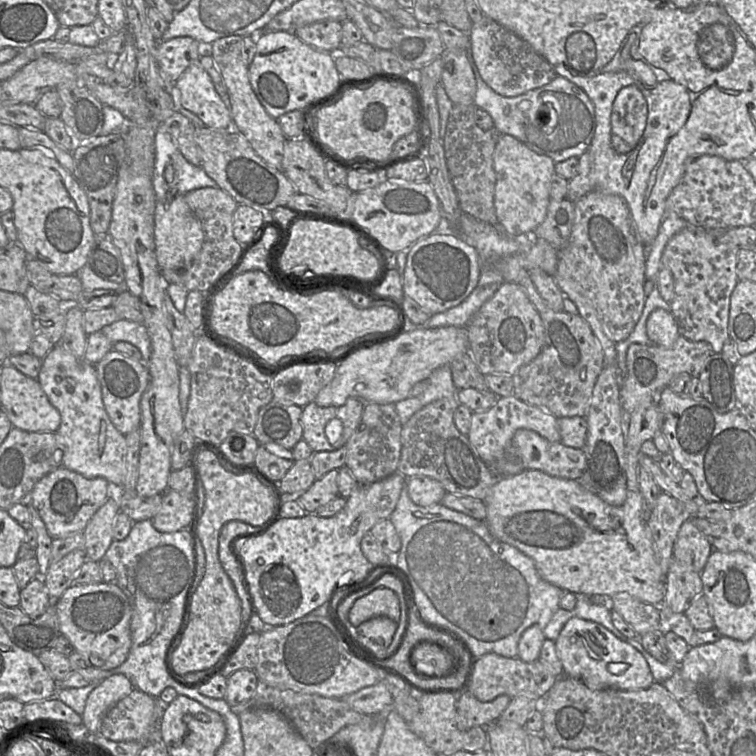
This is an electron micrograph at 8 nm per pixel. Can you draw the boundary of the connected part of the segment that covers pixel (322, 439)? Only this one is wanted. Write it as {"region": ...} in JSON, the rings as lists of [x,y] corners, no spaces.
{"region":[[[349,398],[339,407],[320,407],[311,402],[303,407],[300,422],[303,428],[302,439],[314,452],[334,451],[346,445],[358,425],[364,410],[364,402]]]}

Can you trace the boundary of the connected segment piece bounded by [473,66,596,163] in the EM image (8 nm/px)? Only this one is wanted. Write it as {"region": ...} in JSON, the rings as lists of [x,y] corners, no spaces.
{"region":[[[473,66],[477,86],[474,104],[488,112],[501,134],[514,136],[532,151],[550,157],[555,163],[579,157],[592,141],[596,127],[594,104],[577,85],[556,76],[550,83],[523,94],[505,97],[492,90]]]}

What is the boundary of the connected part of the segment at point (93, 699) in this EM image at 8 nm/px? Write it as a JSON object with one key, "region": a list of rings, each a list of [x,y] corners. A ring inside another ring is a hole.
{"region":[[[114,674],[102,680],[89,694],[81,714],[83,724],[94,734],[100,734],[103,718],[121,699],[135,689],[124,674]]]}

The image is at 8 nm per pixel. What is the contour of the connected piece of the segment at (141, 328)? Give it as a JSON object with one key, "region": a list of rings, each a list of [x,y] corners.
{"region":[[[118,319],[104,326],[101,331],[111,343],[124,341],[134,345],[139,349],[144,363],[149,361],[151,340],[143,323]]]}

